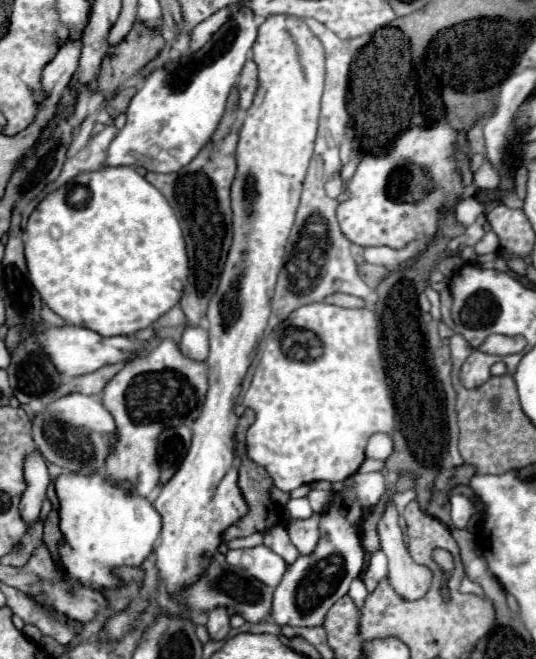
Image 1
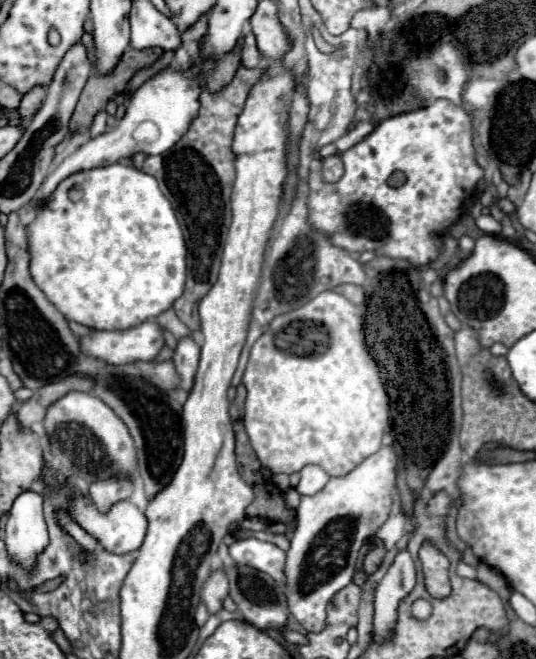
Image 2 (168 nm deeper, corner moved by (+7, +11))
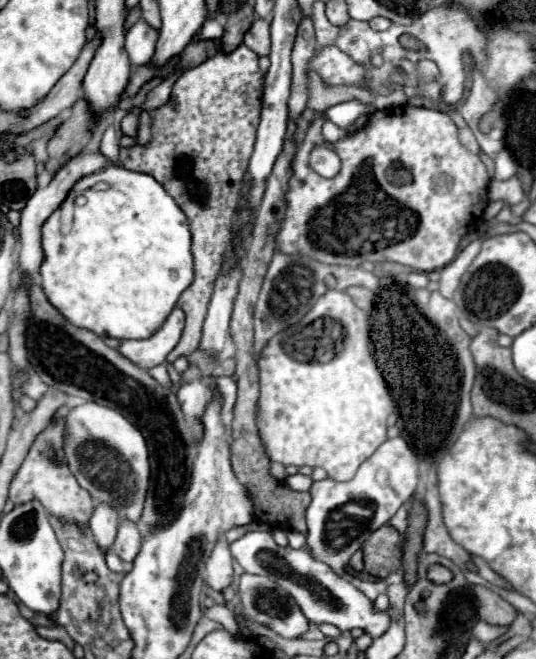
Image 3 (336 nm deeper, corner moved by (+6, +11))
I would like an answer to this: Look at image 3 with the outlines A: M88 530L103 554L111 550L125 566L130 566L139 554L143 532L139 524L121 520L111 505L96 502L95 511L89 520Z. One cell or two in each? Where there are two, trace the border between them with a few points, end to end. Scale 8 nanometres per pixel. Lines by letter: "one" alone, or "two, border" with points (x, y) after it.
A: two, border (121, 520), (117, 524), (116, 535), (111, 549)

